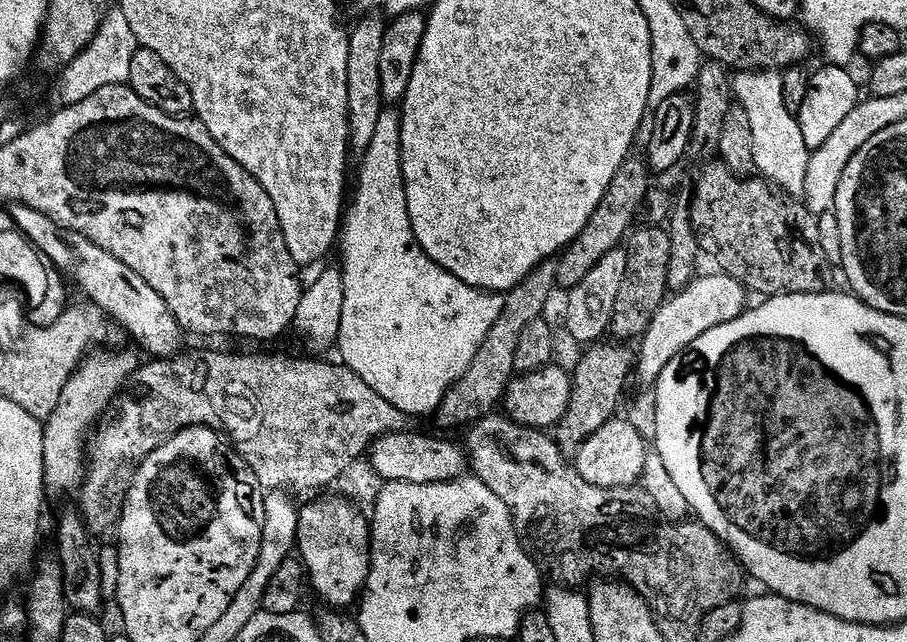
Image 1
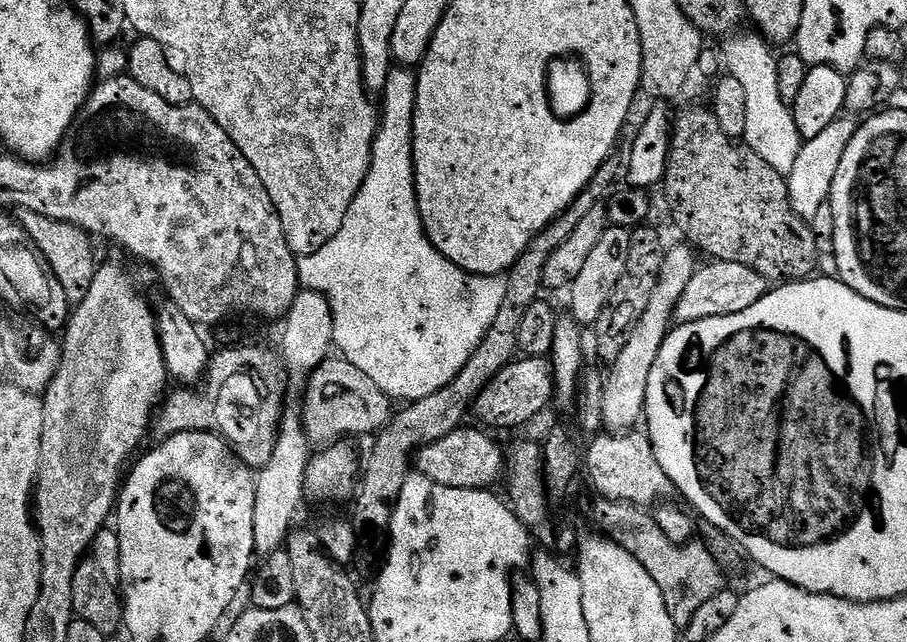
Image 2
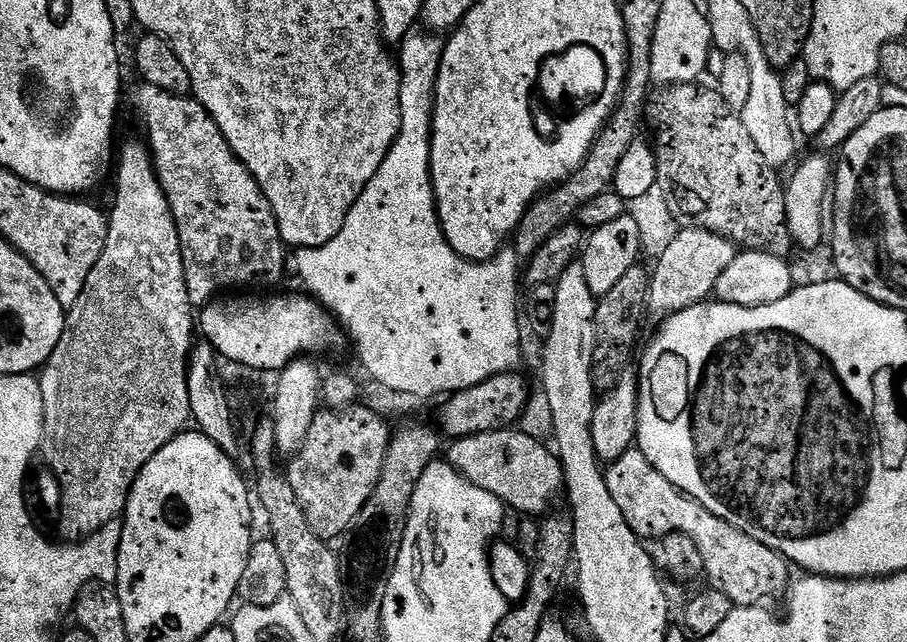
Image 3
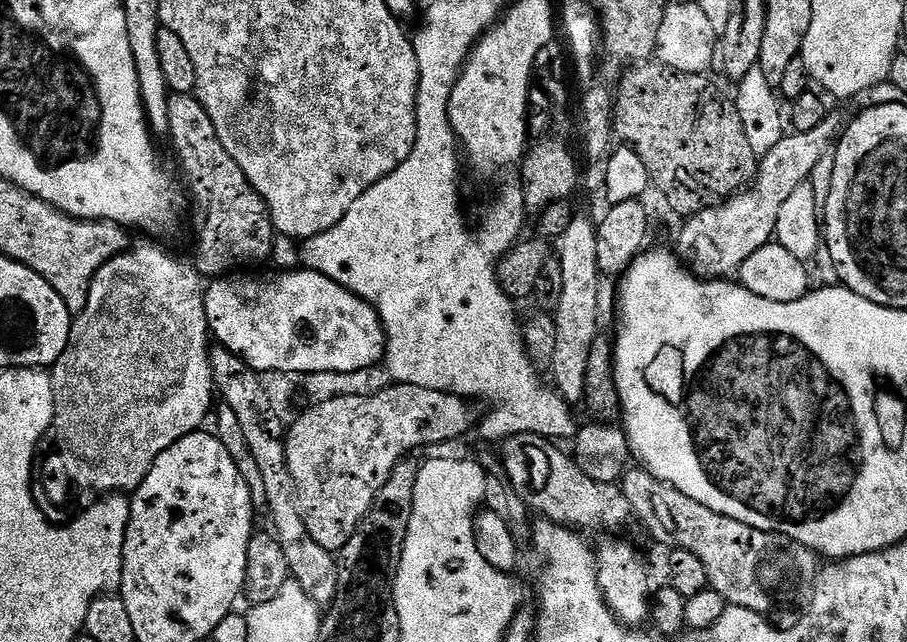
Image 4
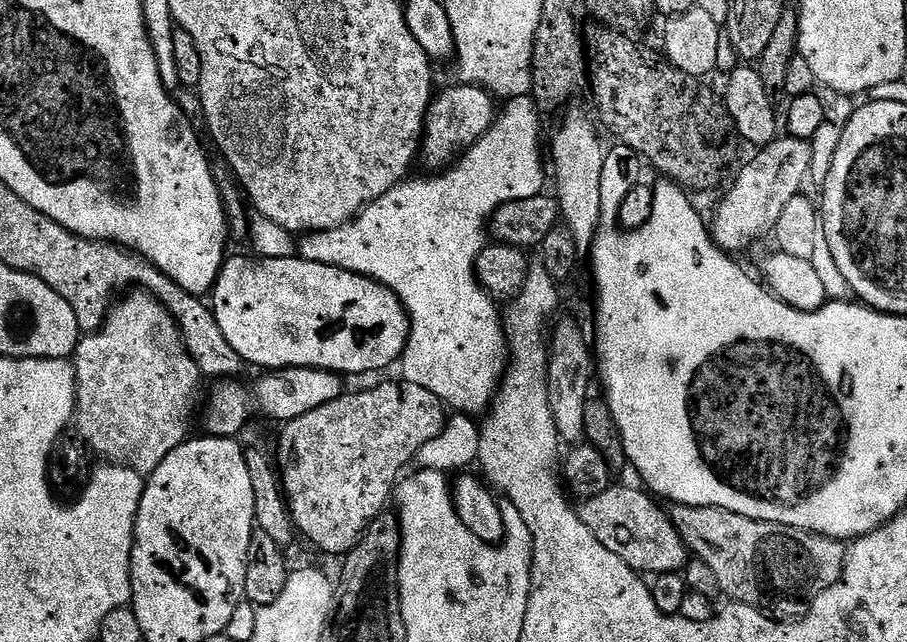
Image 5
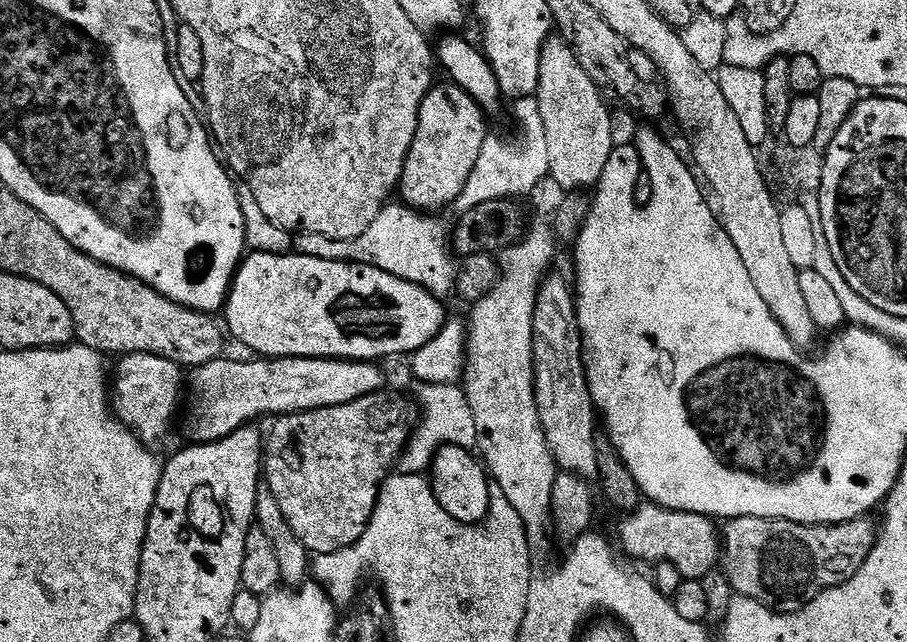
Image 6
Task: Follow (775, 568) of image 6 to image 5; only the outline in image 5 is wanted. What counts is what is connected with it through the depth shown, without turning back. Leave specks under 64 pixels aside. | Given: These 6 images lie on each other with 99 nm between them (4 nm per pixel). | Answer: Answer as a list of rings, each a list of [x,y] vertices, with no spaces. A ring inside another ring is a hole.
[[[677,504],[671,509],[670,515],[689,553],[714,570],[714,578],[718,578],[721,593],[725,597],[728,595],[727,599],[737,604],[764,606],[767,600],[811,602],[830,590],[830,586],[840,581],[844,573],[845,545],[829,536],[819,536],[794,526],[751,520],[721,508],[691,508],[688,504]]]

